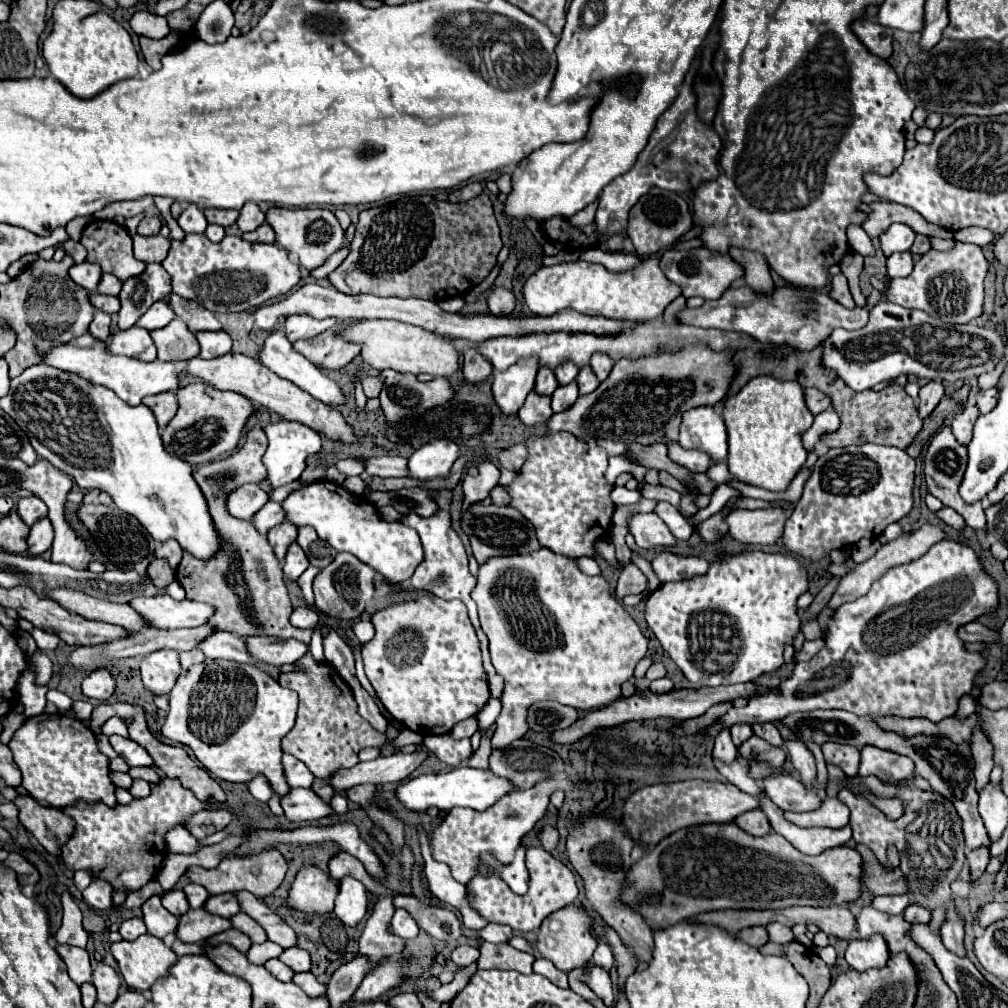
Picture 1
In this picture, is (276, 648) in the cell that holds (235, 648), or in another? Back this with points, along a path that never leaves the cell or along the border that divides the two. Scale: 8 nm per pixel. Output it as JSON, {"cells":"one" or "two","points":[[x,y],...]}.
{"cells":"two","points":[[246,638],[246,646],[248,647],[249,653],[251,653],[251,655],[255,657],[255,659],[257,659],[259,664]]}

